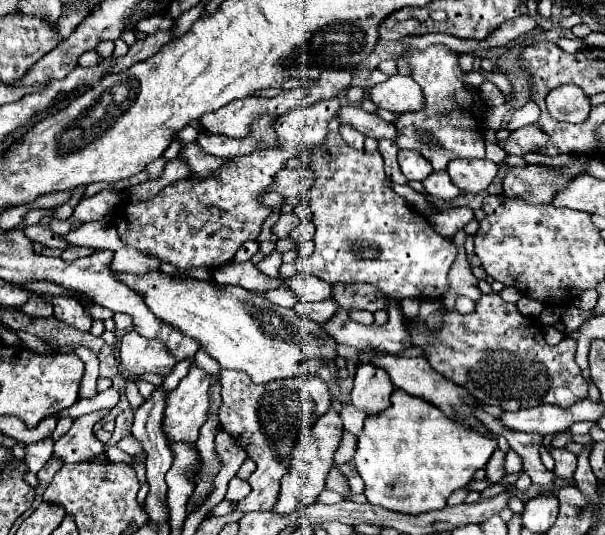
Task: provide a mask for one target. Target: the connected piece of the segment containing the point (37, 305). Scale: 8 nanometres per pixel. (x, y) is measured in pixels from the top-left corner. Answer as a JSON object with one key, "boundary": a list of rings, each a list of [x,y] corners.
{"boundary":[[[33,296],[29,302],[25,302],[25,306],[21,306],[21,310],[27,316],[33,316],[33,318],[51,318],[53,316],[51,302],[49,300],[43,300],[39,296]]]}

